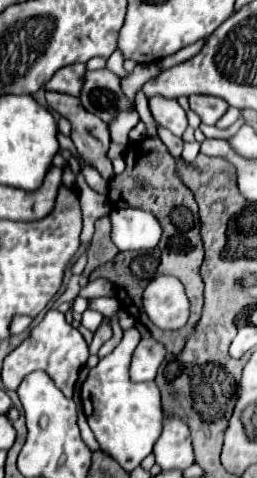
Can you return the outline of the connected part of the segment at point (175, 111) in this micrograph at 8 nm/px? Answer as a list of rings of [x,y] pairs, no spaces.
[[[152,98],[150,110],[154,114],[154,120],[168,128],[174,136],[182,138],[184,134],[184,110],[176,100],[164,100],[164,98]]]

